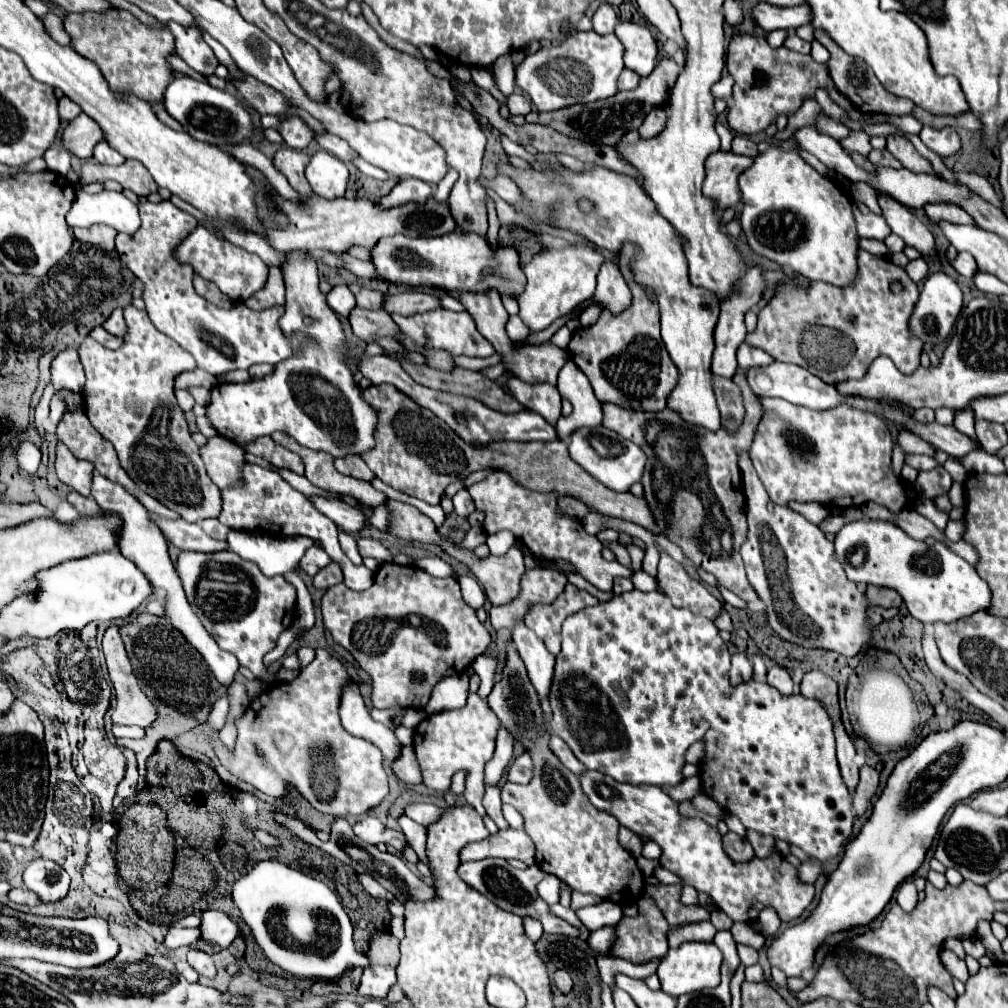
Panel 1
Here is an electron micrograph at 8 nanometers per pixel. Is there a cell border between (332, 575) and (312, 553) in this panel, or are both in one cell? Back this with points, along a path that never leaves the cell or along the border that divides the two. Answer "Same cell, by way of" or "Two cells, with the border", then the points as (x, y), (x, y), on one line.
Two cells, with the border (313, 577), (320, 570), (325, 569), (325, 567), (331, 561)

